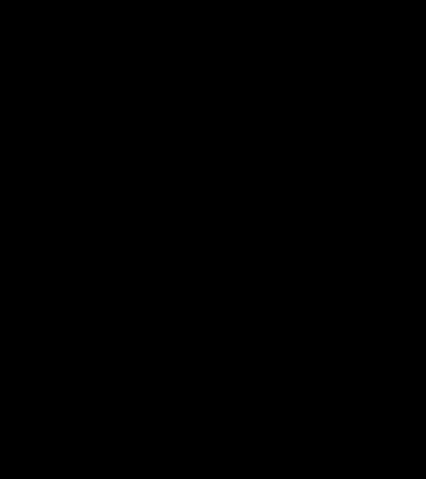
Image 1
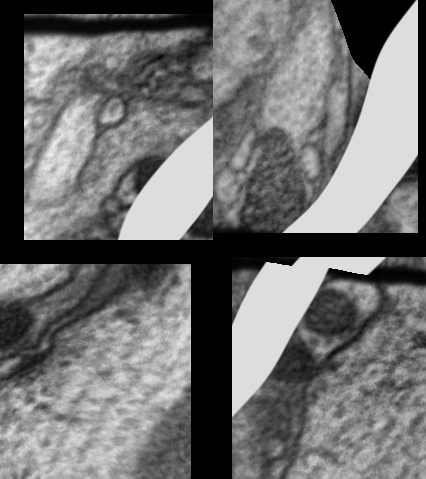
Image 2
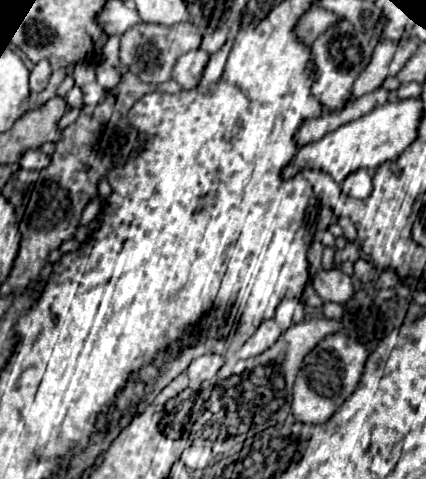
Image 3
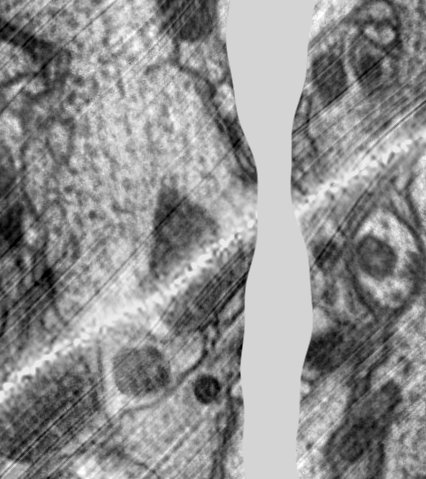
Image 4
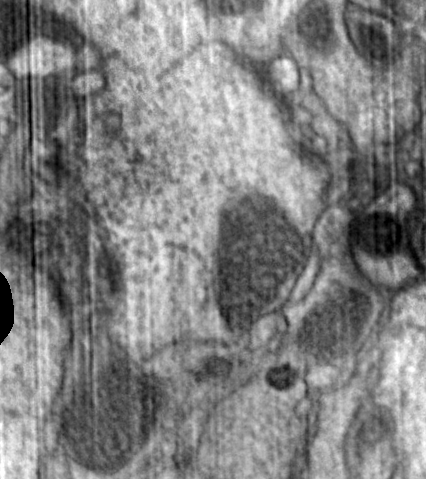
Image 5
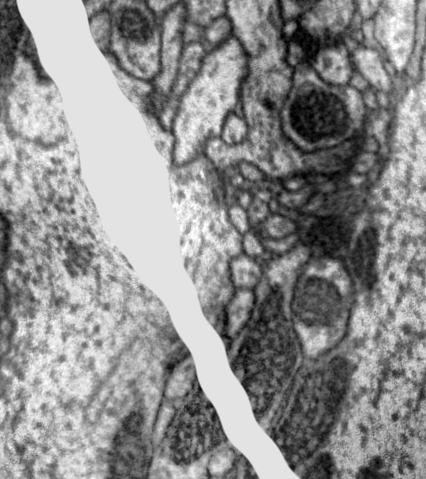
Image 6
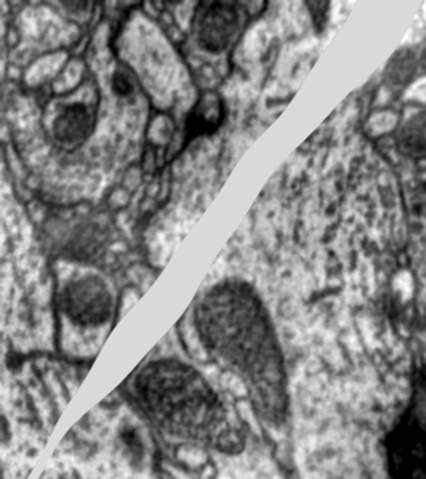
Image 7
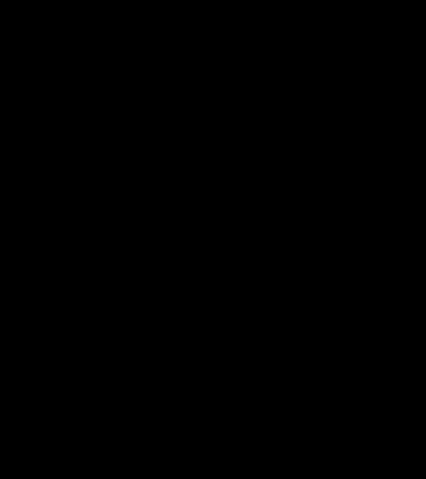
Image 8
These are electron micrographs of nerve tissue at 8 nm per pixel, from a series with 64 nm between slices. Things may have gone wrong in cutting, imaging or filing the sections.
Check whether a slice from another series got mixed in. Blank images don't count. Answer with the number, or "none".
none

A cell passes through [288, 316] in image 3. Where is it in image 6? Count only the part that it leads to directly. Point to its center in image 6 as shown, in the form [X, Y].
[245, 272]

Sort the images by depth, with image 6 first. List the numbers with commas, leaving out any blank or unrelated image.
6, 3, 2, 7, 5, 4

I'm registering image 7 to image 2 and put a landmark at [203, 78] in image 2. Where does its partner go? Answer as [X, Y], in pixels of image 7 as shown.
[119, 218]

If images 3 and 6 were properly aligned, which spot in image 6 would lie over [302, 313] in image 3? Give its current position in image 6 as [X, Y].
[260, 265]

